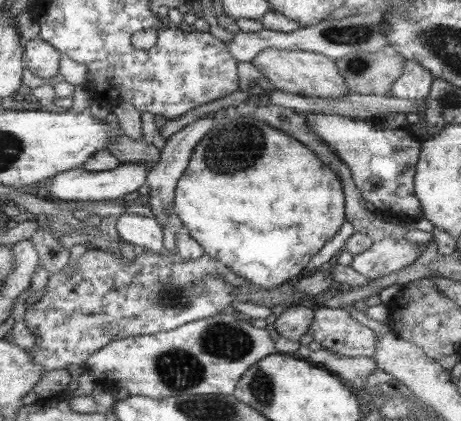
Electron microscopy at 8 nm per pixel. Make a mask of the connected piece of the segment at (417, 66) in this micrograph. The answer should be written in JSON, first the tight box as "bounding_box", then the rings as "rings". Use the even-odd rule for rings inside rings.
{"bounding_box":[392,61,436,101],"rings":[[[405,61],[405,70],[393,84],[392,96],[419,101],[431,94],[436,76],[422,63]]]}

